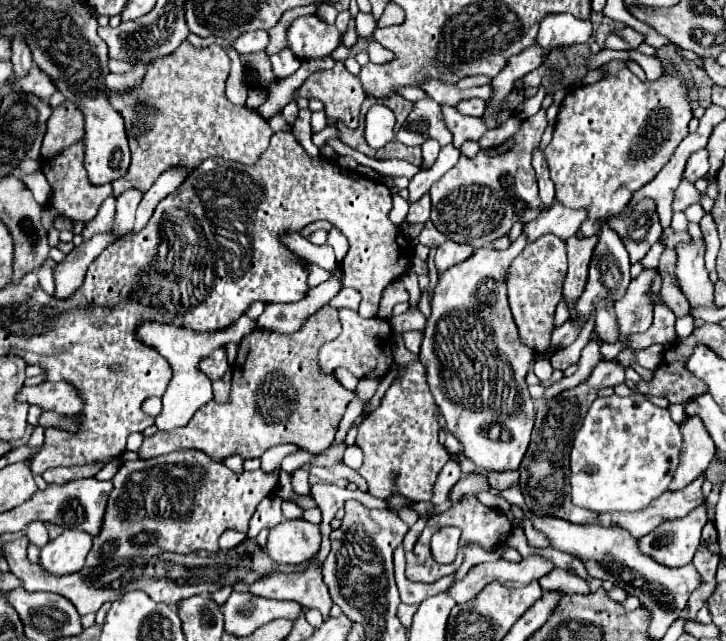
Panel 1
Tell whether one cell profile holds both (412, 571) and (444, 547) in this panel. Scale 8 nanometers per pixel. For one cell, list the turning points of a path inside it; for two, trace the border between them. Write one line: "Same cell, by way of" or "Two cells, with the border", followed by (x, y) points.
Two cells, with the border (431, 552), (433, 560), (436, 560), (439, 564), (442, 565), (449, 565), (455, 561), (458, 551), (461, 550)

